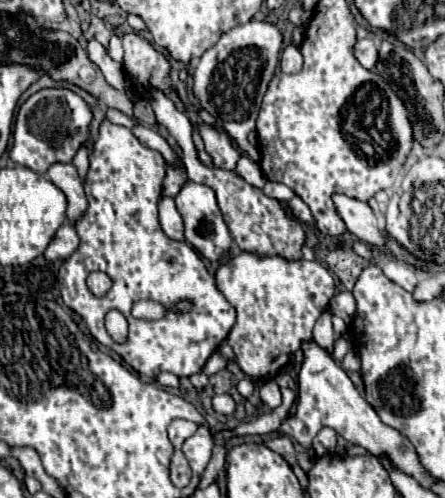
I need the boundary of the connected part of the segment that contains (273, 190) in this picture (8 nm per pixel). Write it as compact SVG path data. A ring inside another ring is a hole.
M266 180L266 186L262 190L266 192L266 196L276 198L284 204L294 198L294 192L290 192L290 188L286 188L286 184L278 184L278 182L272 182L272 180Z

